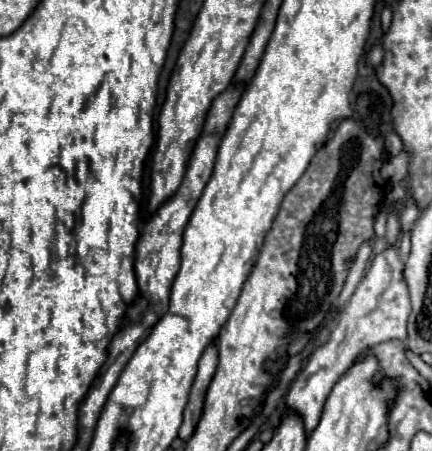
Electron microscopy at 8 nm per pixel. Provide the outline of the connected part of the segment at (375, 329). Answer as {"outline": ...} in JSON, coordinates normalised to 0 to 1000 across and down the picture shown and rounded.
{"outline":[[[898,548],[889,561],[866,570],[856,601],[829,632],[810,672],[792,685],[782,716],[764,734],[759,756],[713,792],[704,818],[685,831],[662,876],[662,902],[671,911],[685,911],[704,929],[708,960],[718,960],[741,933],[750,889],[769,867],[778,840],[787,840],[787,831],[806,818],[806,809],[824,796],[824,787],[838,774],[903,752],[921,752],[940,761],[944,752],[940,712],[949,698],[949,663],[944,663],[940,623],[931,614],[931,592],[935,592],[935,579],[921,565],[921,552],[912,548]]]}

